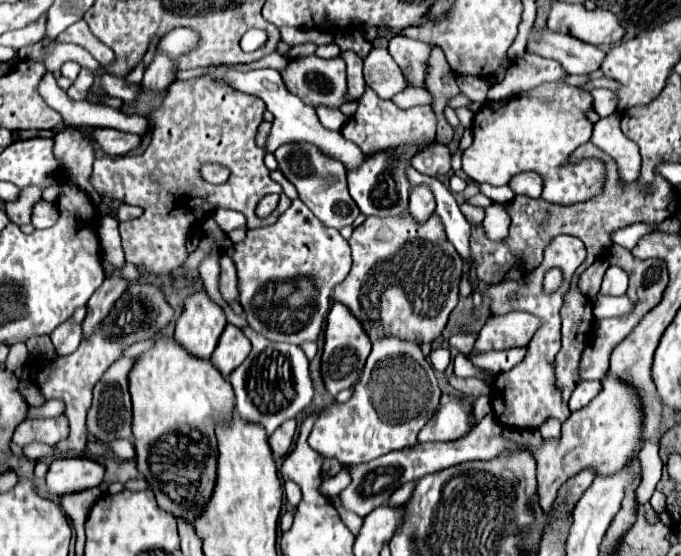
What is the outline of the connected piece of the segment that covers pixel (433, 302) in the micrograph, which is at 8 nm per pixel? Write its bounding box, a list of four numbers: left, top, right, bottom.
[332,212,462,344]

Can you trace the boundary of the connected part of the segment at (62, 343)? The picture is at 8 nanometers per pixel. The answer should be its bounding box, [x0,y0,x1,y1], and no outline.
[50,320,82,356]

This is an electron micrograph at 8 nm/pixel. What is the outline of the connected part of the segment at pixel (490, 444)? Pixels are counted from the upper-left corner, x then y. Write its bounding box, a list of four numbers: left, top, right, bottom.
[340,414,518,516]

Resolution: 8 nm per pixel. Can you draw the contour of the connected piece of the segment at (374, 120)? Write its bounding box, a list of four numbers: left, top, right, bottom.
[342,88,434,154]

